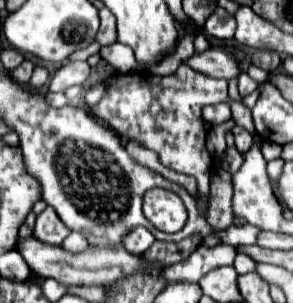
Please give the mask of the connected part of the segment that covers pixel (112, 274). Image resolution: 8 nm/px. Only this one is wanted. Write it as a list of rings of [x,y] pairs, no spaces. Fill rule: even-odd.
[[[27,238],[27,240],[19,240],[17,242],[17,250],[21,252],[21,256],[27,260],[27,264],[31,266],[31,270],[41,276],[41,278],[55,278],[61,284],[67,286],[101,286],[101,284],[109,284],[115,282],[135,270],[143,270],[145,262],[139,256],[131,256],[121,244],[115,248],[87,248],[81,254],[71,254],[71,252],[63,252],[63,248],[59,246],[51,246],[51,244],[43,244],[35,238]]]

